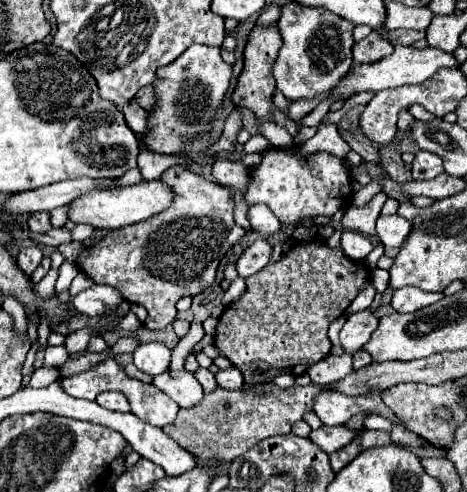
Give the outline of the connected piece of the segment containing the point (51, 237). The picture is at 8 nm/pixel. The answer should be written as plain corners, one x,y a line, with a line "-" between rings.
62,226
62,228
52,228
46,234
30,232
30,238
34,238
36,242
42,242
42,244
48,244
48,246
58,246
58,244
64,244
64,242
72,242
72,232

